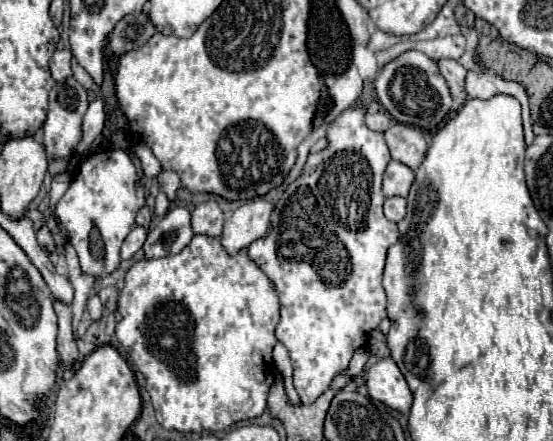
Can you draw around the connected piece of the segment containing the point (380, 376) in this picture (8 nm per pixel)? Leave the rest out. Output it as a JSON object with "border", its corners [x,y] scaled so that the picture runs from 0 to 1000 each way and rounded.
{"border":[[[709,810],[684,814],[676,828],[665,832],[662,878],[673,905],[691,909],[712,932],[738,937],[745,923],[745,887]]]}

